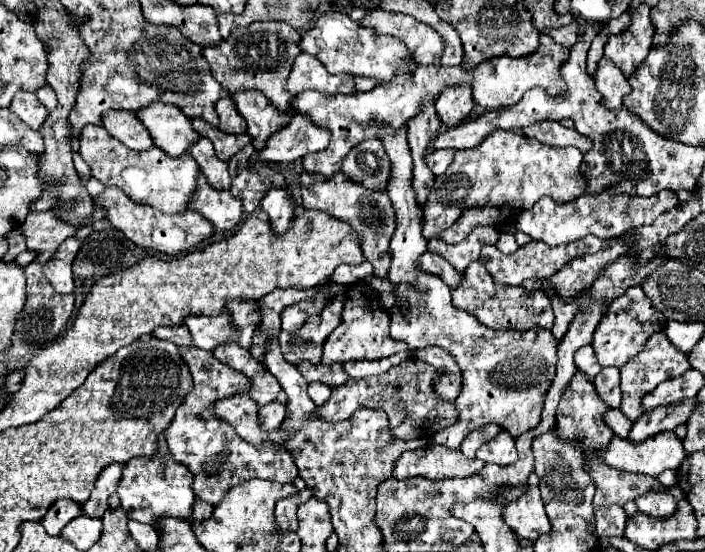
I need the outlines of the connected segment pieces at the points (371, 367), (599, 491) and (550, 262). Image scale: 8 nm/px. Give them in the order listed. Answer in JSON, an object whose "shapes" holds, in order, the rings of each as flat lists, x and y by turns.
{"shapes":[[[406,351,402,353,394,353,390,357,384,357,384,359,374,359,374,361,346,361,342,363,342,369,354,377,354,379,360,379,360,377,368,377,368,375,380,375,384,371,388,371,390,367,402,363,406,359]],[[594,463,594,483,596,507,624,505,626,501,634,501,638,495,644,495,650,489,662,489,662,485,650,475,618,471,606,467,606,463]],[[588,235,582,241,574,241,562,247,550,247,542,241,530,241,526,247,520,247,516,253,512,255,504,255,502,251,498,251,494,245,484,245,482,253,480,253,480,261,484,263,486,271,490,273,490,277,500,283,500,285,520,285,522,279,546,279,546,275,554,275,554,271,558,271,558,267,562,267,562,263,568,263,574,255,586,255,586,253,594,253,602,249,602,239]]]}

